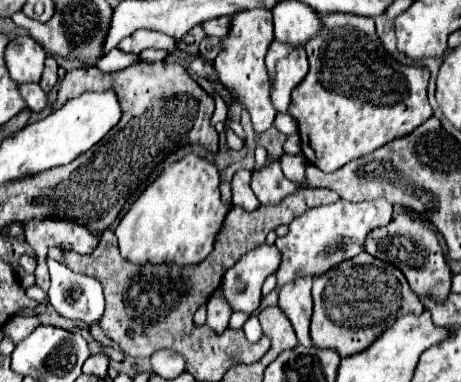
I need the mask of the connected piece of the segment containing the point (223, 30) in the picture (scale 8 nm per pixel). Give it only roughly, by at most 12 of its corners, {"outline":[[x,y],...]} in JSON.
{"outline":[[225,16],[201,22],[207,36],[225,36],[229,18]]}

